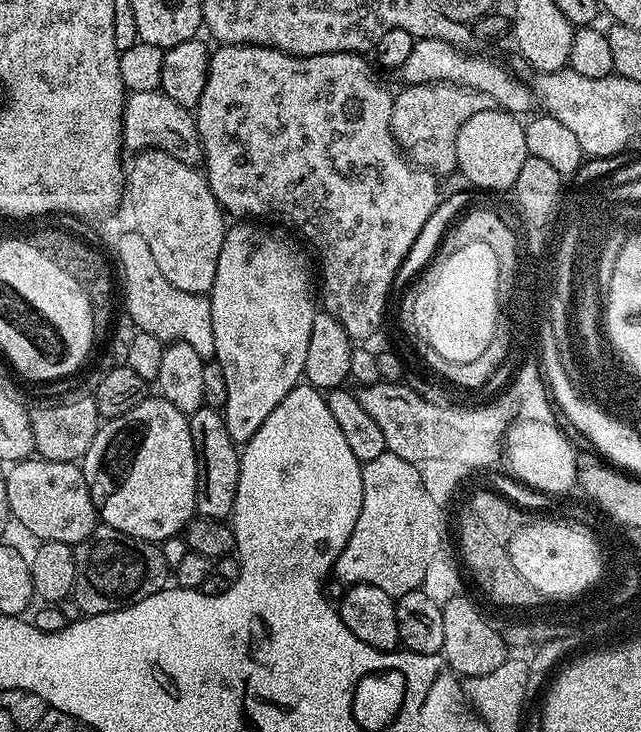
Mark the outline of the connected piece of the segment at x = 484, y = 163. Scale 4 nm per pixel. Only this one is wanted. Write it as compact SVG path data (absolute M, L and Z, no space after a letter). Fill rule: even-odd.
M495 108L478 111L462 124L455 140L457 169L476 188L497 193L513 183L528 156L524 124L513 113Z

